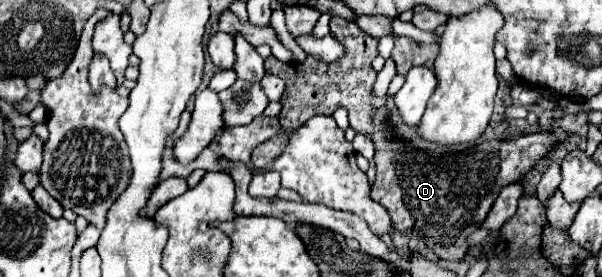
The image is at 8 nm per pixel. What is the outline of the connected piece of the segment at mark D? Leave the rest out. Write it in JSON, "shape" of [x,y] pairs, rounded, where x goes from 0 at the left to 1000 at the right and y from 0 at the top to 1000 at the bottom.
{"shape":[[[551,58],[548,72],[548,116],[555,130],[561,130],[561,144],[575,166],[575,195],[568,217],[542,231],[542,224],[528,224],[522,209],[508,209],[508,224],[492,231],[492,245],[485,231],[472,231],[465,217],[458,217],[455,202],[442,209],[442,260],[445,267],[458,267],[475,296],[475,325],[472,347],[465,354],[468,368],[468,404],[462,419],[462,440],[468,455],[468,491],[455,491],[445,513],[432,520],[422,549],[419,549],[419,599],[425,614],[452,592],[478,527],[478,498],[482,484],[498,462],[505,440],[512,440],[518,419],[528,412],[555,412],[558,390],[575,390],[578,397],[578,426],[581,426],[581,455],[595,477],[595,484],[608,484],[618,498],[618,513],[625,520],[625,563],[621,563],[621,592],[625,592],[625,650],[618,664],[618,722],[625,722],[628,736],[635,736],[638,751],[645,751],[654,823],[661,838],[701,859],[704,881],[728,917],[728,931],[734,939],[767,939],[774,931],[777,888],[774,888],[774,852],[784,845],[797,801],[807,787],[817,729],[824,722],[824,708],[831,700],[831,686],[857,650],[864,650],[864,635],[870,635],[880,606],[884,585],[897,578],[900,563],[907,563],[907,549],[924,520],[934,513],[940,498],[940,477],[924,462],[920,477],[887,477],[857,505],[811,505],[801,520],[791,520],[777,542],[771,542],[771,570],[754,570],[754,563],[734,563],[731,578],[714,570],[708,549],[694,542],[684,527],[684,513],[668,505],[651,448],[645,448],[645,419],[648,397],[641,383],[635,390],[621,390],[621,296],[625,296],[625,253],[618,245],[618,217],[628,202],[625,188],[625,159],[628,144],[618,130],[608,130],[598,116],[598,101],[585,79],[585,72],[571,72],[561,58]]]}

